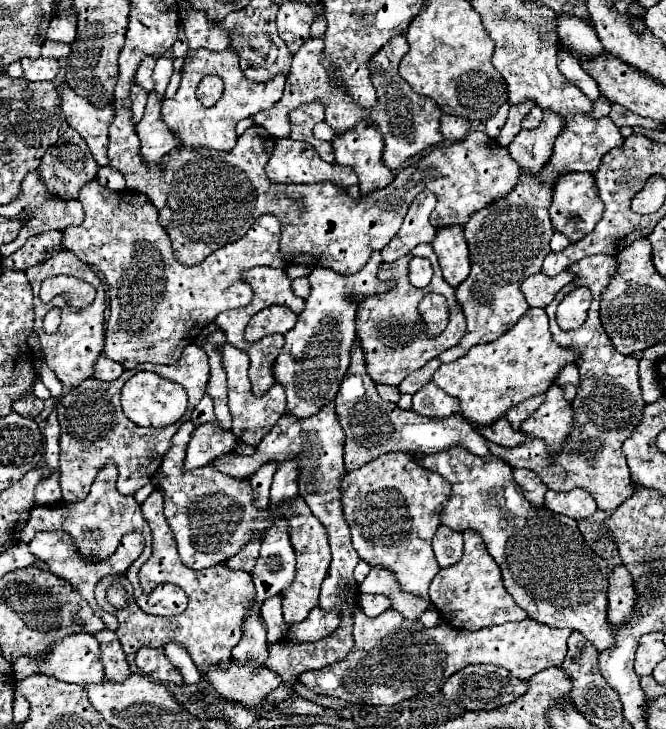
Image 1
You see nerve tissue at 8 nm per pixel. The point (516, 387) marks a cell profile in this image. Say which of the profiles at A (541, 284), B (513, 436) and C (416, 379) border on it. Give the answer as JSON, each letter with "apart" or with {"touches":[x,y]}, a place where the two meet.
{"A":{"touches":[537,307]},"B":{"touches":[491,423]},"C":{"touches":[435,371]}}

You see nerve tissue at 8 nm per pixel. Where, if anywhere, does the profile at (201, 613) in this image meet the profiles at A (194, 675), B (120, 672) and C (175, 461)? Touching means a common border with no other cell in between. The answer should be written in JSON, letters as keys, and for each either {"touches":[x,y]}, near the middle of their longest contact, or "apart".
{"A":{"touches":[188,654]},"B":{"touches":[120,643]},"C":{"touches":[175,538]}}

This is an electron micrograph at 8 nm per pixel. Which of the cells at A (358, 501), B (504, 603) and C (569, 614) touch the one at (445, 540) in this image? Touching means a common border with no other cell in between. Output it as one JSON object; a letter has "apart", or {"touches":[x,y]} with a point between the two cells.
{"A":{"touches":[433,549]},"B":{"touches":[461,555]},"C":{"touches":[451,527]}}

